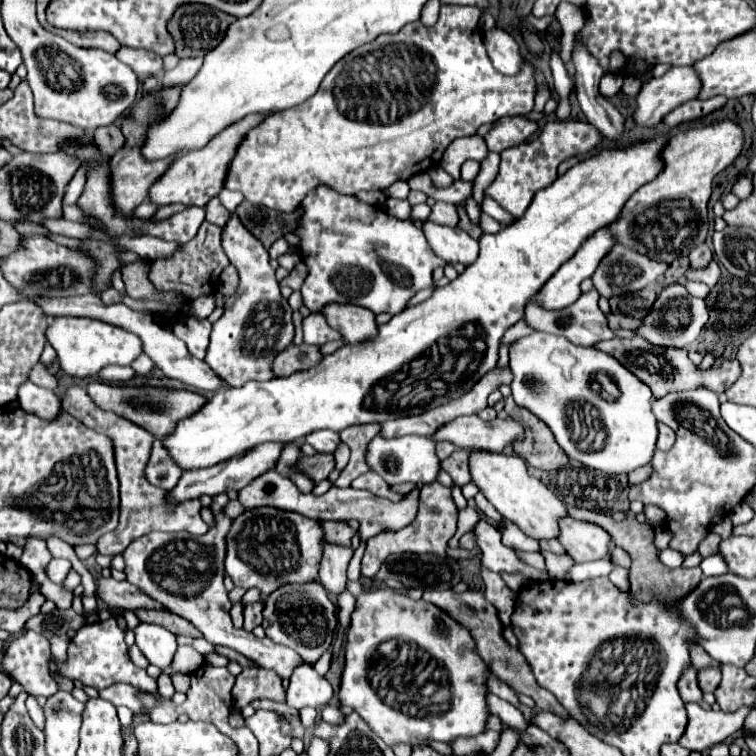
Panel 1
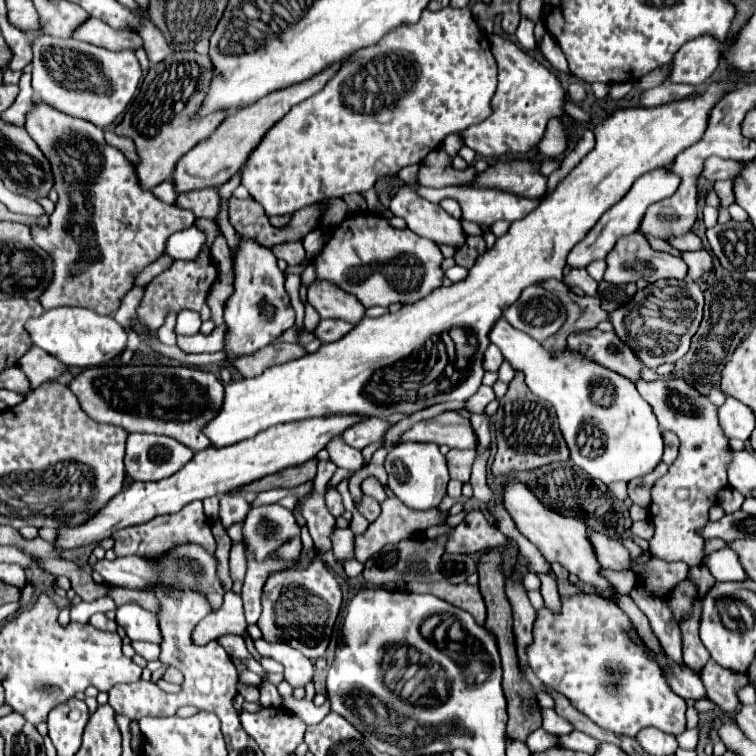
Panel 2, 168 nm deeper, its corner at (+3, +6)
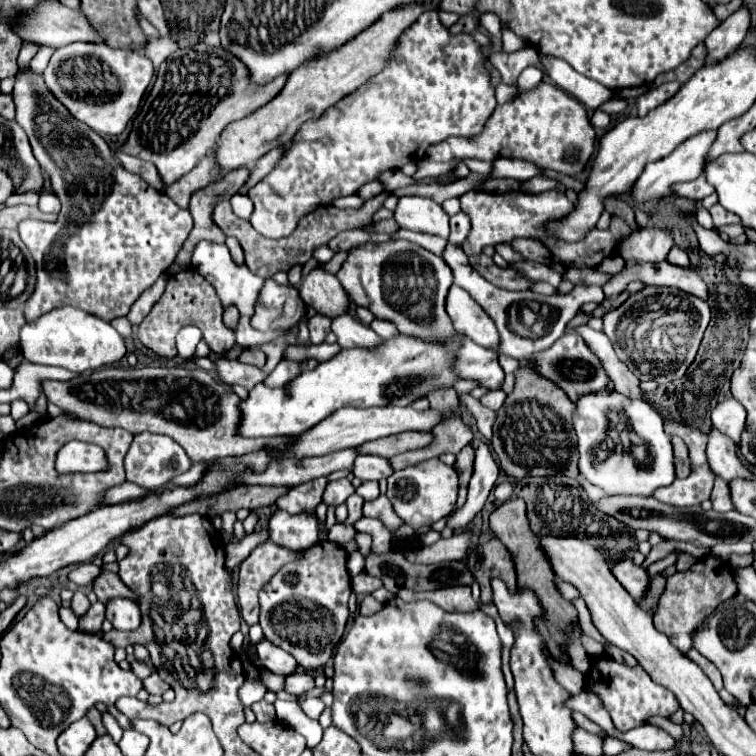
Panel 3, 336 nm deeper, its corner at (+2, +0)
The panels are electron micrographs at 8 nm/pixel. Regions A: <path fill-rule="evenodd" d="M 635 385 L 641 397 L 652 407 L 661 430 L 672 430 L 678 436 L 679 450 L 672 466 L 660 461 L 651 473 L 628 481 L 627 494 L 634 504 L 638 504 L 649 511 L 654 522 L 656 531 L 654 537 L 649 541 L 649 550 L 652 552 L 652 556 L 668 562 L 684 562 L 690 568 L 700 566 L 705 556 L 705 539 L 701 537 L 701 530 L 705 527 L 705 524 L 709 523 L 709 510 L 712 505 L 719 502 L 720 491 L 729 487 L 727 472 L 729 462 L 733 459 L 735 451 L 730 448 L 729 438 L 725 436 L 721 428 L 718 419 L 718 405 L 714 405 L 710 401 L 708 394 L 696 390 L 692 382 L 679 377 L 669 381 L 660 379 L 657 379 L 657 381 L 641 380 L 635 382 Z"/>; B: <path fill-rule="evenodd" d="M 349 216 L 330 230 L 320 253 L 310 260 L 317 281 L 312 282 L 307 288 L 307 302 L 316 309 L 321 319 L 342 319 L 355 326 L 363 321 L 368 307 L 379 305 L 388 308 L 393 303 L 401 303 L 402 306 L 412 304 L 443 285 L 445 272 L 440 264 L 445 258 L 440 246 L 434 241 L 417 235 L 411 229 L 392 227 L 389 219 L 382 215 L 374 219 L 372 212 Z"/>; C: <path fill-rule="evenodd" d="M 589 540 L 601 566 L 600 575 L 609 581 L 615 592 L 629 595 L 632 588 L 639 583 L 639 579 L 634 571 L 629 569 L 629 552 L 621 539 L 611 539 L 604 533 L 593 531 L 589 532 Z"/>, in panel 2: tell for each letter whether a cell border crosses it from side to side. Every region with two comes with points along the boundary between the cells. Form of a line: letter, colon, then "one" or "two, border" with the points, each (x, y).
A: two, border (669, 466), (651, 486), (648, 510)
B: two, border (317, 280), (328, 280), (337, 284), (347, 292), (350, 292), (365, 308)
C: two, border (601, 567), (616, 570), (628, 569)

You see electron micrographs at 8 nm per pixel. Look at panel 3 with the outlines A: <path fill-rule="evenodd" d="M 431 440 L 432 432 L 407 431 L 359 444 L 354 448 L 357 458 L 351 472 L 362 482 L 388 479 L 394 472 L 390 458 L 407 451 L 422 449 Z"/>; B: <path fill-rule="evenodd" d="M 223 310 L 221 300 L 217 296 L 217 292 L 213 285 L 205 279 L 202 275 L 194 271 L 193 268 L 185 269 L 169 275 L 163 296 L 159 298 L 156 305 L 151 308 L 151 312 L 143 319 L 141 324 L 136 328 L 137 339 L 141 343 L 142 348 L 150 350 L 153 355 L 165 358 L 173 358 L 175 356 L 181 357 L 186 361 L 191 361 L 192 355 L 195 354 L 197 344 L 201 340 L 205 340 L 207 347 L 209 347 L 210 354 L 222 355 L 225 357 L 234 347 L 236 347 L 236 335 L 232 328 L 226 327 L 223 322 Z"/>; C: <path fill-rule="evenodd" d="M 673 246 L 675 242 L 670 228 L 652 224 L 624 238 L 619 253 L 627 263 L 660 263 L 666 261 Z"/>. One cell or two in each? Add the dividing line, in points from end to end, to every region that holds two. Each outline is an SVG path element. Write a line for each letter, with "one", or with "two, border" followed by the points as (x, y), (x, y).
A: two, border (357, 454), (379, 454), (389, 458)
B: two, border (202, 339), (200, 331), (194, 325), (184, 326), (175, 336), (175, 348), (178, 354)
C: one

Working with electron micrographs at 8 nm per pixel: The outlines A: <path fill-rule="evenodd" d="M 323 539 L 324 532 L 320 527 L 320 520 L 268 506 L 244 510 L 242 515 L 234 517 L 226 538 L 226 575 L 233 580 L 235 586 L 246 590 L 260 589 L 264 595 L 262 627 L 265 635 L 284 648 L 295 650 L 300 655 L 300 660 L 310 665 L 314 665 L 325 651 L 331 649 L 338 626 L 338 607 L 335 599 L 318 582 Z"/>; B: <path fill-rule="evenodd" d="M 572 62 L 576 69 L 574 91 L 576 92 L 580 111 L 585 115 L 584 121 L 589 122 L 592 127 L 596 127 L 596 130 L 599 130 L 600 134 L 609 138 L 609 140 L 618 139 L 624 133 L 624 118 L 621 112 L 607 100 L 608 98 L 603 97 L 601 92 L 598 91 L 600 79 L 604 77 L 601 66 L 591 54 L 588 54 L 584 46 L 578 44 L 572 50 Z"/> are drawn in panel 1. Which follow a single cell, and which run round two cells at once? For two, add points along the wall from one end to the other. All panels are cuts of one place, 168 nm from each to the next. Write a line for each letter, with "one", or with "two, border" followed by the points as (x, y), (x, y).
A: two, border (317, 580), (302, 583), (296, 581), (288, 582), (279, 586), (264, 598)
B: one

